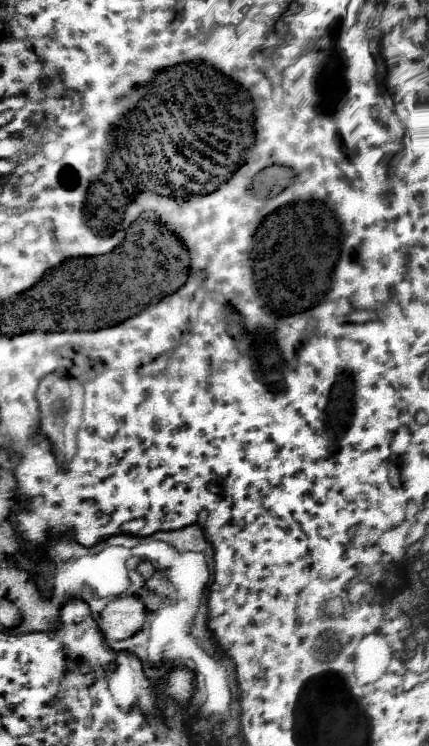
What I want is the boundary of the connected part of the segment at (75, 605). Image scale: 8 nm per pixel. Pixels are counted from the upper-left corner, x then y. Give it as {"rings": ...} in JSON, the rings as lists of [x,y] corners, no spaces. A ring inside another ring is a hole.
{"rings":[[[76,597],[68,599],[60,611],[62,611],[62,617],[66,617],[66,621],[74,621],[76,625],[86,625],[86,621],[94,621],[90,615],[88,603]]]}

